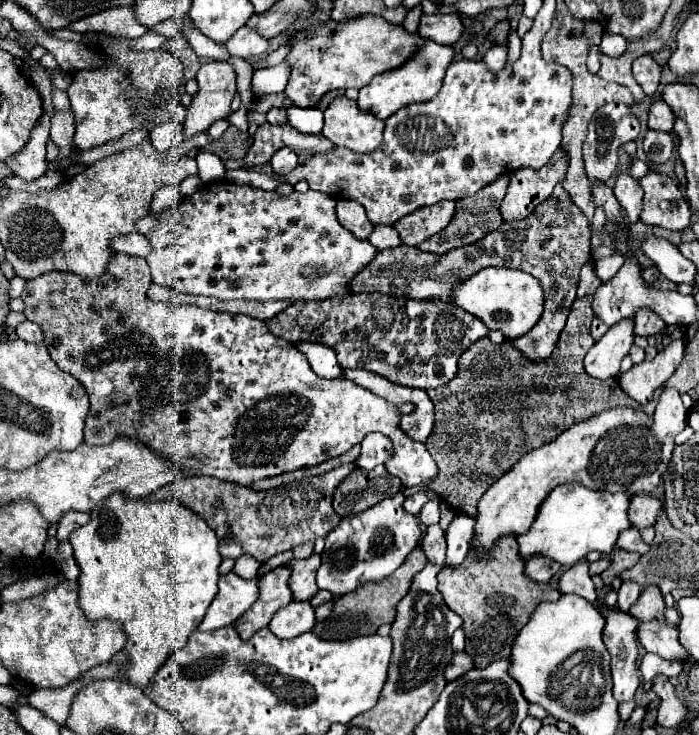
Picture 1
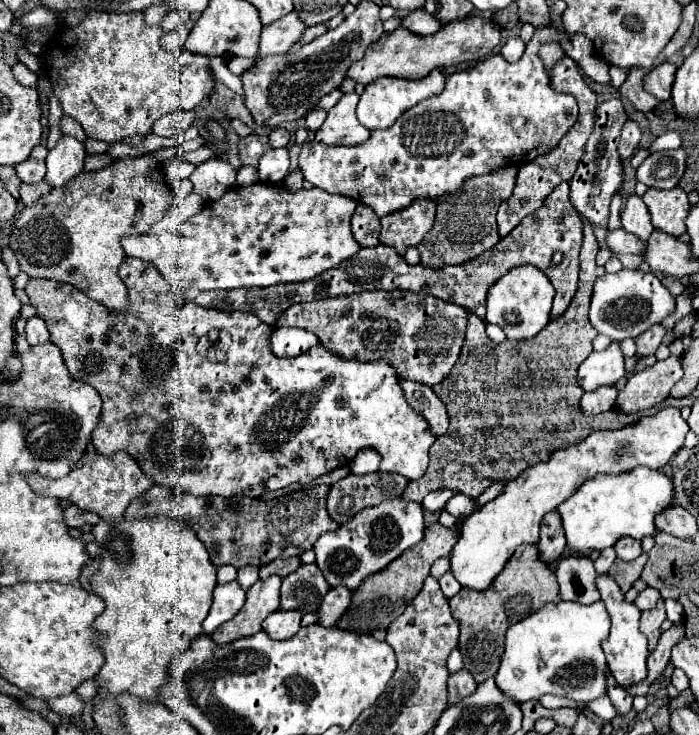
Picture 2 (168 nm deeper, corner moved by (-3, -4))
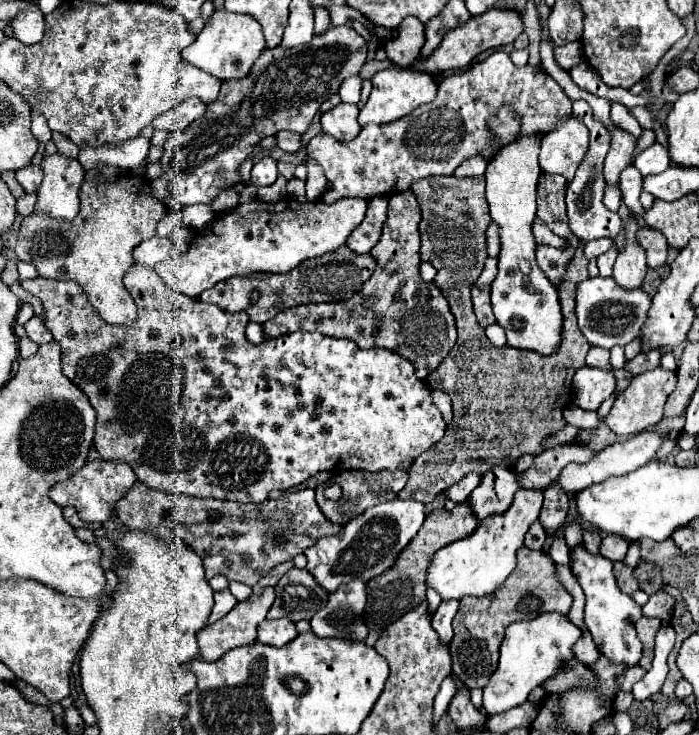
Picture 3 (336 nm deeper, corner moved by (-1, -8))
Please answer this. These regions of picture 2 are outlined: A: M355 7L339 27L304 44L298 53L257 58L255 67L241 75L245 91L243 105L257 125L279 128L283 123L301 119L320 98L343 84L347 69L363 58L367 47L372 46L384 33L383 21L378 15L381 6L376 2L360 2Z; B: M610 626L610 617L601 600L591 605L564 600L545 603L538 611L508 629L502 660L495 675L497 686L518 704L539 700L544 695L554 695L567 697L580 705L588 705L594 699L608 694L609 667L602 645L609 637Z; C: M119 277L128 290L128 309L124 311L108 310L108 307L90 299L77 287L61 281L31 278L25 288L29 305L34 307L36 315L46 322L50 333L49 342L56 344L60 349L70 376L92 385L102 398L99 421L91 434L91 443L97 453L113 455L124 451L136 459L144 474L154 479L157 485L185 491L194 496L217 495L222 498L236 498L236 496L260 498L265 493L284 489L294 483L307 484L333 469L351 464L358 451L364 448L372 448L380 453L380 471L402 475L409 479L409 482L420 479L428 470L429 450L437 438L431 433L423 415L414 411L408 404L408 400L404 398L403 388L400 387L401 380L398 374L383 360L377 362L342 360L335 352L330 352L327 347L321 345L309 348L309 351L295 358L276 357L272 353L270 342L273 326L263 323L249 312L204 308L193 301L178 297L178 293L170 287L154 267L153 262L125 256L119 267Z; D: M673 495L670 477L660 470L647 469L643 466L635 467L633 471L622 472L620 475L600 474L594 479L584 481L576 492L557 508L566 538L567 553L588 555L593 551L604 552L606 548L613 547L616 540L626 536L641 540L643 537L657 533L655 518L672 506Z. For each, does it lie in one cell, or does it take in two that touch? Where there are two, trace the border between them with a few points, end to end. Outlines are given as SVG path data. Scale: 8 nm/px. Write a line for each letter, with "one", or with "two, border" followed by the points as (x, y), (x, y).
A: one
B: one
C: one
D: one

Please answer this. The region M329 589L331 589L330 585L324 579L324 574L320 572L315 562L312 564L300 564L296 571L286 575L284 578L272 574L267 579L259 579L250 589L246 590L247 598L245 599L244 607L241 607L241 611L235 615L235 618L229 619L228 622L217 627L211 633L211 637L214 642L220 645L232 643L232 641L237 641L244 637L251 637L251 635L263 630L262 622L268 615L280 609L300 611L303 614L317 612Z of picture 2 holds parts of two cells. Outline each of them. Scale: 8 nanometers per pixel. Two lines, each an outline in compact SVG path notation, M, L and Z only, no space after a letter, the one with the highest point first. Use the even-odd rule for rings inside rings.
M316 563L300 567L282 578L280 609L307 614L317 612L331 589Z
M276 574L270 575L267 579L259 579L256 581L250 589L246 590L247 598L245 599L244 607L241 607L241 611L235 615L235 618L229 619L228 622L220 625L220 627L217 627L211 633L213 641L220 645L232 643L232 641L237 641L244 637L251 637L251 635L262 631L262 622L264 622L264 619L274 613L274 611L280 610L281 584L282 578Z

